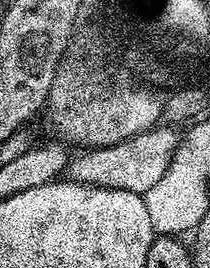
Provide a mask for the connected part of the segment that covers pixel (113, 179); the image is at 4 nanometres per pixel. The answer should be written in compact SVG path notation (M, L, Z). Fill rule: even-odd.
M155 126L147 132L136 134L132 138L115 144L91 148L80 157L73 157L67 165L67 175L79 184L91 184L112 190L128 190L144 194L164 178L164 170L174 157L174 151L180 143L180 136L170 128Z

